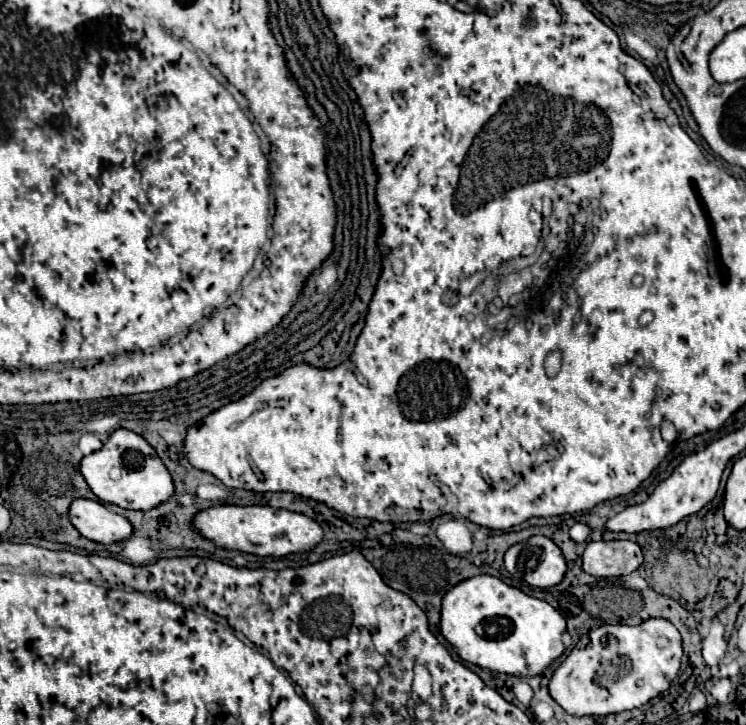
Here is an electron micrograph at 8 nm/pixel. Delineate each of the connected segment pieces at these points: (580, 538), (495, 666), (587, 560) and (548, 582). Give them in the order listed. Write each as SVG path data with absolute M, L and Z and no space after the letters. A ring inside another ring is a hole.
M576 522L576 524L570 528L570 538L572 538L574 542L584 542L584 540L588 538L588 534L590 534L590 526L584 524L584 522Z
M474 576L460 582L456 588L446 592L442 600L442 622L440 630L444 638L456 648L458 656L474 666L488 668L500 674L512 676L536 676L542 674L554 660L564 654L562 634L566 632L566 620L548 602L526 596L522 590L504 584L494 576ZM498 616L502 632L498 640L486 640L476 634L476 626L484 618Z
M590 542L582 556L582 568L590 576L624 576L642 564L642 550L636 542Z
M532 536L522 544L514 544L504 554L506 570L536 588L552 588L560 584L566 572L566 560L560 548L546 536Z

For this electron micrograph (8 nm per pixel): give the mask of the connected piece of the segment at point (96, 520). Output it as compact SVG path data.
M74 500L70 508L70 522L82 536L100 544L122 542L134 532L134 526L122 514L114 514L94 500Z

